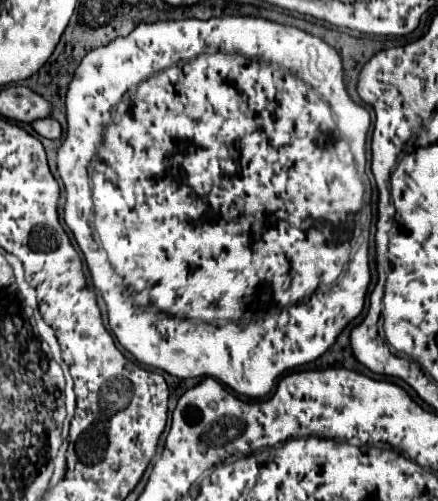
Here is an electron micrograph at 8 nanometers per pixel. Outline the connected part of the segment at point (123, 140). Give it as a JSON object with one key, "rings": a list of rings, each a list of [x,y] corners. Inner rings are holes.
{"rings":[[[221,16],[221,18],[211,18],[211,20],[197,20],[197,18],[189,18],[189,20],[175,20],[175,22],[157,22],[157,24],[141,24],[137,26],[127,38],[121,40],[113,40],[113,44],[107,44],[105,48],[97,48],[93,52],[89,52],[89,56],[85,56],[85,60],[81,60],[71,84],[69,84],[69,92],[67,92],[67,138],[61,144],[59,152],[57,152],[57,168],[61,174],[61,180],[65,184],[65,192],[67,192],[67,202],[65,202],[65,222],[67,226],[73,230],[81,252],[87,260],[87,266],[91,270],[91,280],[93,286],[101,292],[105,304],[107,304],[107,318],[109,318],[109,328],[113,330],[113,334],[117,336],[117,340],[121,342],[121,346],[125,350],[129,350],[141,364],[153,366],[153,368],[161,368],[177,378],[199,378],[199,376],[211,376],[227,386],[231,386],[235,392],[249,396],[249,398],[261,398],[265,394],[269,394],[269,390],[273,388],[275,380],[285,372],[291,370],[295,366],[307,364],[317,360],[339,336],[339,332],[361,314],[363,304],[365,304],[365,294],[371,282],[371,274],[369,274],[369,223],[365,226],[356,224],[359,210],[370,202],[372,189],[369,178],[366,174],[366,150],[365,138],[367,138],[367,130],[369,130],[369,122],[371,116],[365,108],[361,108],[359,104],[355,104],[343,84],[343,64],[339,54],[321,38],[311,36],[299,28],[293,26],[283,26],[265,18],[251,18],[251,16]],[[287,314],[287,324],[279,324],[279,316]]]}

